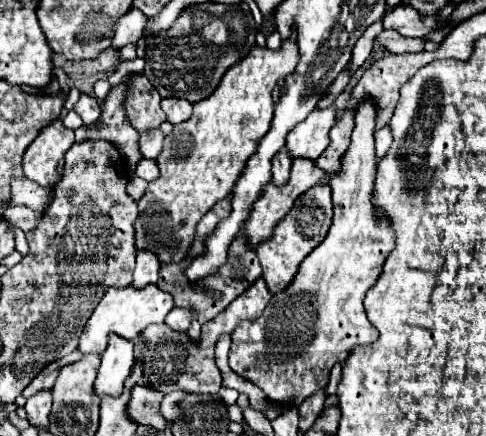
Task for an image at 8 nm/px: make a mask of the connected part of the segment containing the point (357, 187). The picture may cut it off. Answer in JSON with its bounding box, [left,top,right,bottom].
[230,96,394,406]

